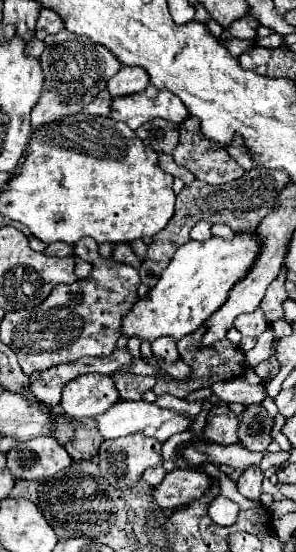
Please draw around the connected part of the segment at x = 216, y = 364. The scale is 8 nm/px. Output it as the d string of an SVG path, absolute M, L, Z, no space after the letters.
M198 327L198 331L194 331L194 335L188 335L186 339L178 341L178 351L180 351L180 359L184 359L184 363L188 363L192 367L192 377L190 381L178 381L178 383L168 383L162 377L156 377L156 385L152 387L152 391L156 395L162 393L172 393L176 397L186 397L188 393L202 389L202 387L210 387L216 381L230 381L238 375L242 375L246 371L244 365L244 353L234 347L228 339L222 339L222 343L218 343L218 347L194 347L194 343L198 343L198 335L202 335L202 327Z

